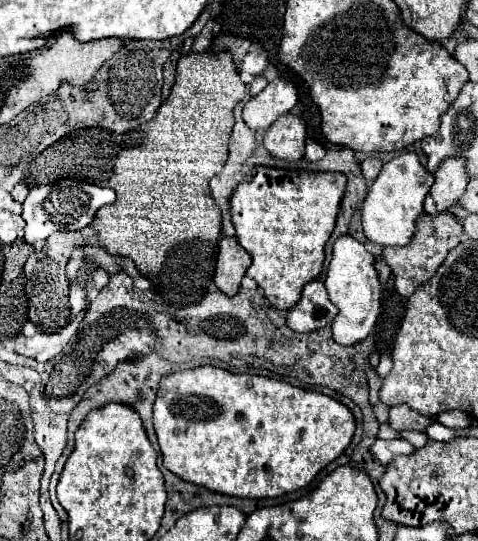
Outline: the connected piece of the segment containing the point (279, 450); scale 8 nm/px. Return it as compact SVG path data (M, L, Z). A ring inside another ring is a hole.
M201 365L195 369L185 369L185 371L175 371L165 375L165 379L159 381L159 391L157 391L157 399L153 403L153 425L155 425L155 433L159 439L159 449L163 453L163 465L175 473L177 477L181 477L183 481L193 481L195 485L207 487L215 493L223 493L223 495L233 495L233 497L249 497L249 499L261 499L261 497L277 497L283 493L291 493L295 489L301 489L305 485L311 483L311 479L325 467L329 465L333 459L337 459L345 447L351 443L351 437L355 433L355 419L353 413L339 403L337 399L323 395L319 391L305 391L299 387L293 387L289 383L277 381L277 379L269 379L269 377L261 377L261 375L249 375L249 373L231 373L227 369L221 367L213 367L213 365Z

